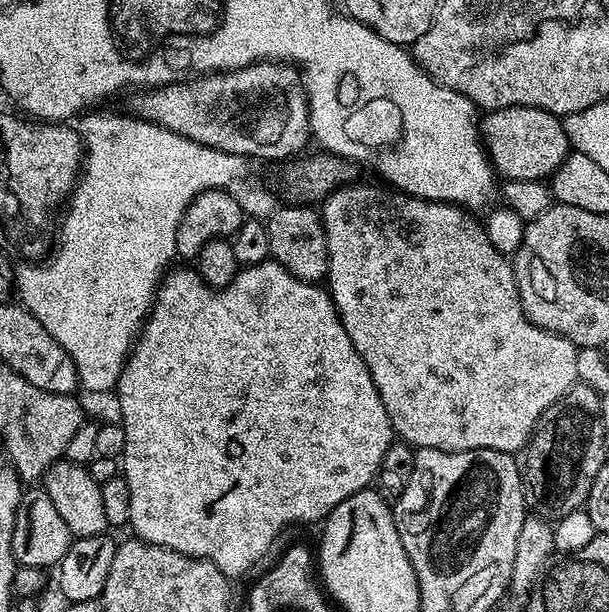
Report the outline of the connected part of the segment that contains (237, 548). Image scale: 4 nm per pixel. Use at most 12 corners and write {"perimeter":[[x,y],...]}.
{"perimeter":[[172,268],[117,386],[138,540],[249,572],[378,478],[326,288]]}

